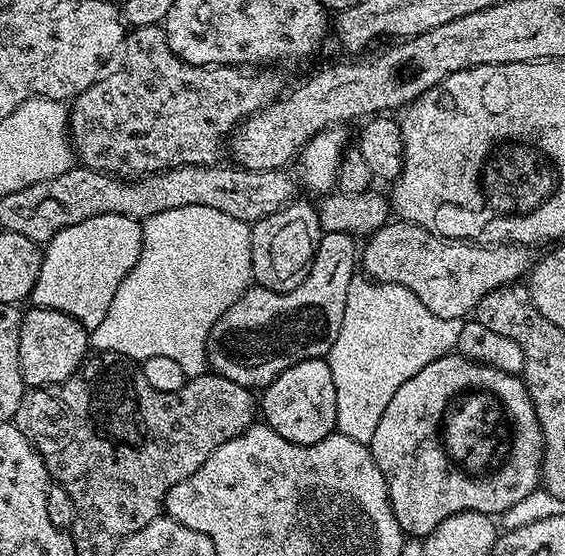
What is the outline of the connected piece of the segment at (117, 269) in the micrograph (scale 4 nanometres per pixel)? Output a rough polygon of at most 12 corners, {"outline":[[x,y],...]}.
{"outline":[[116,213],[45,244],[29,302],[92,329],[142,252]]}

